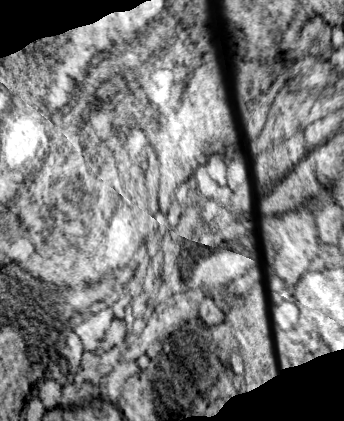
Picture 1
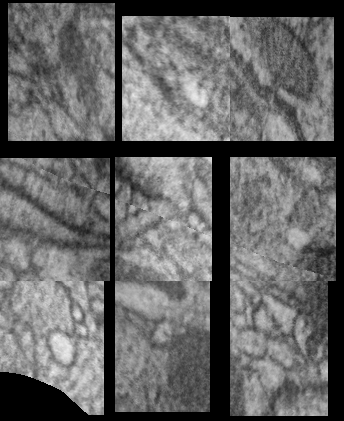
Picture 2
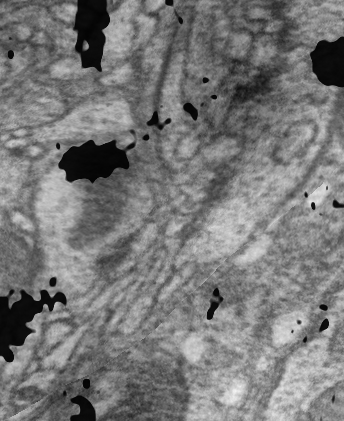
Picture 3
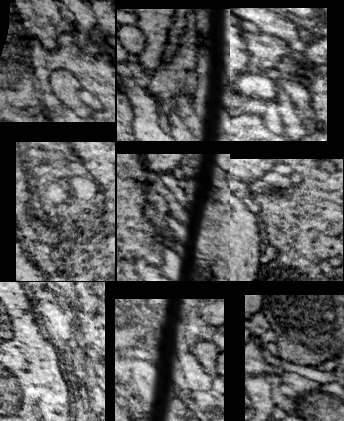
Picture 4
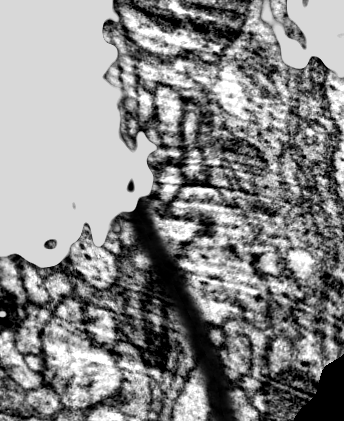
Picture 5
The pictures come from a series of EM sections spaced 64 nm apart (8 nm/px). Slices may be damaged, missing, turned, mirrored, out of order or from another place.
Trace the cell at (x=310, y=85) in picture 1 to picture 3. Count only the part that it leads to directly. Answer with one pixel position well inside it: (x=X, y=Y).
(x=240, y=43)

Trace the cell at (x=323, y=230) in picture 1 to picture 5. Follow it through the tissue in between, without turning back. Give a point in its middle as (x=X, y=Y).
(x=103, y=326)

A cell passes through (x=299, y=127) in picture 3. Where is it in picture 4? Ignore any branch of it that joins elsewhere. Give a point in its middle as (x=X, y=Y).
(x=64, y=85)

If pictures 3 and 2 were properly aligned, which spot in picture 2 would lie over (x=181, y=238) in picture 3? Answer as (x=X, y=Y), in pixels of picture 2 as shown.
(x=159, y=201)

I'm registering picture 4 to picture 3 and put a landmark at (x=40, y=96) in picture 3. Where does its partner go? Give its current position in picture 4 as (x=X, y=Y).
(x=260, y=116)

